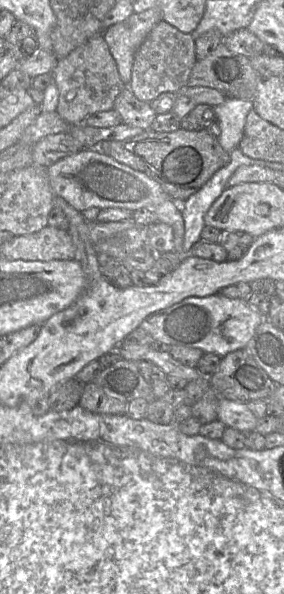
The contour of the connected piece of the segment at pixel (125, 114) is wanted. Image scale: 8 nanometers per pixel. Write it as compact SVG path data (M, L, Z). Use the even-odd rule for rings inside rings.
M124 86L116 98L114 110L119 113L123 123L144 130L151 130L157 116L151 104L139 100L128 86Z

